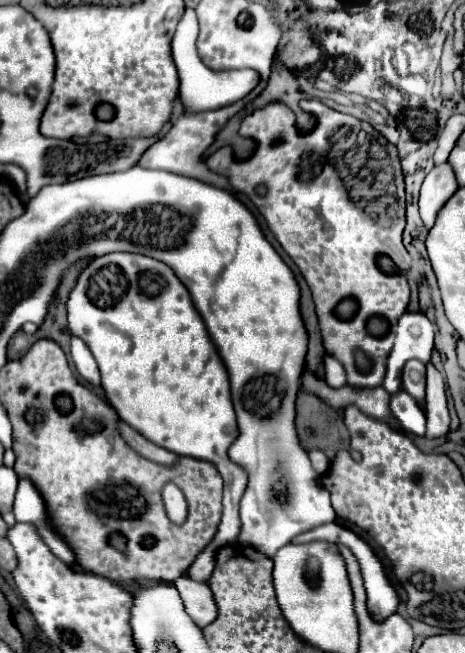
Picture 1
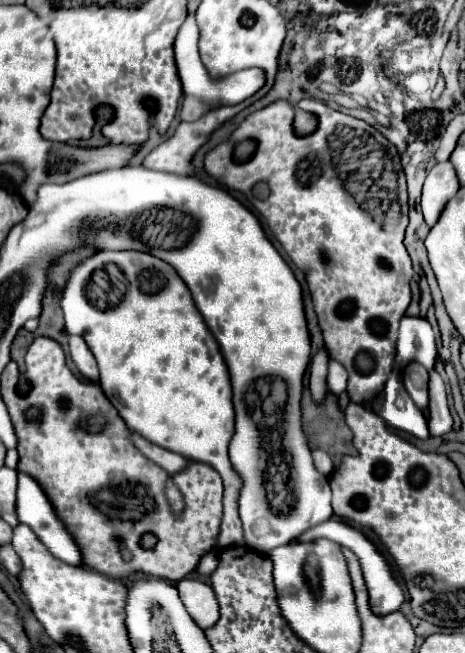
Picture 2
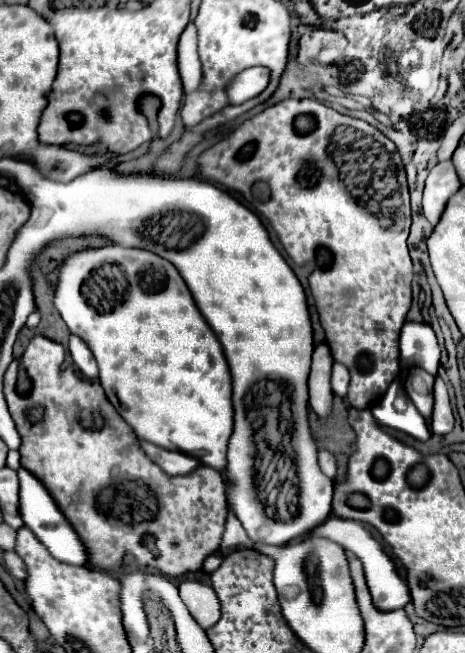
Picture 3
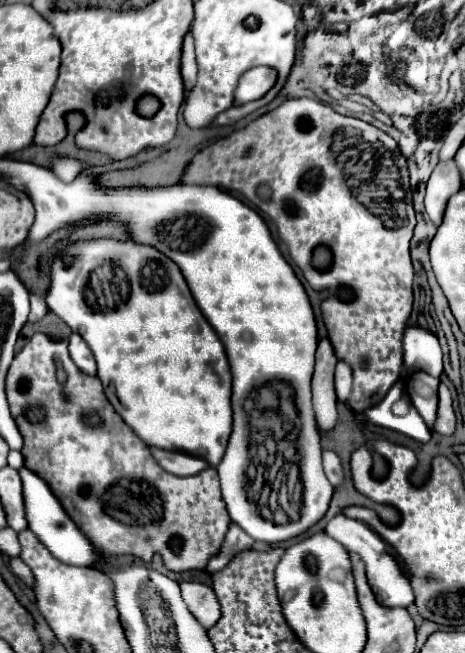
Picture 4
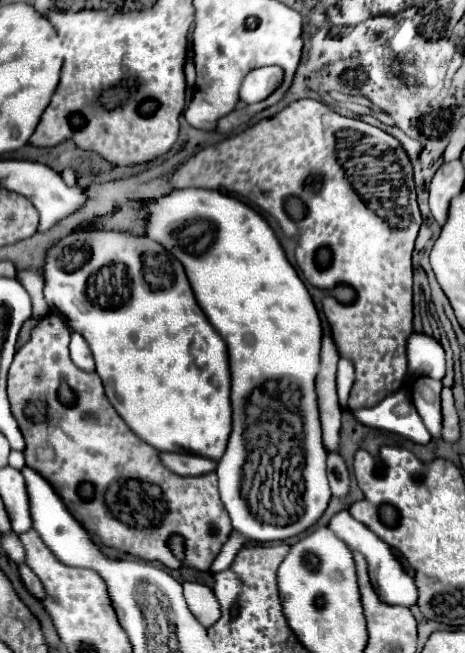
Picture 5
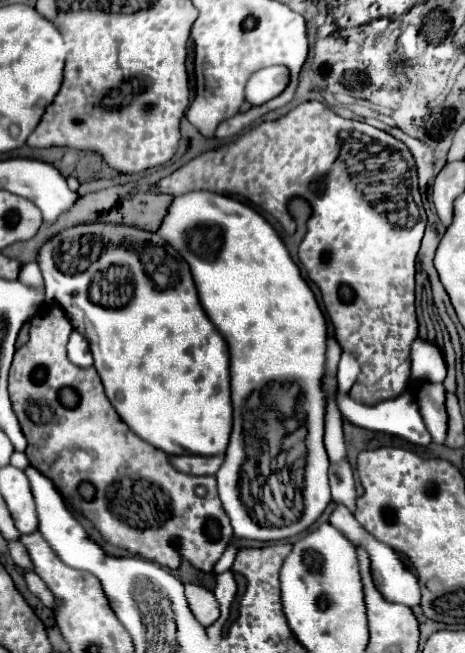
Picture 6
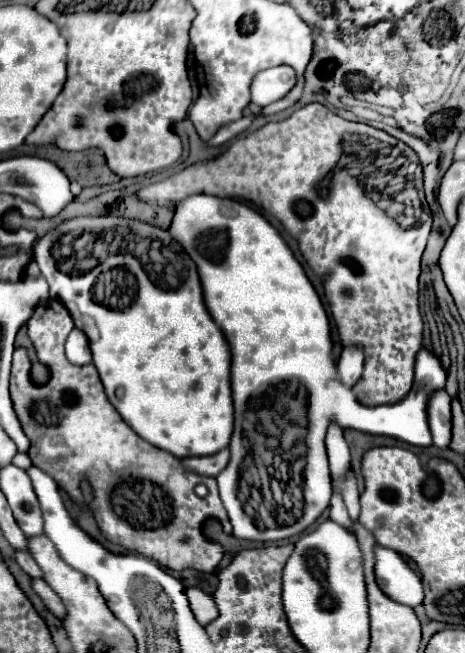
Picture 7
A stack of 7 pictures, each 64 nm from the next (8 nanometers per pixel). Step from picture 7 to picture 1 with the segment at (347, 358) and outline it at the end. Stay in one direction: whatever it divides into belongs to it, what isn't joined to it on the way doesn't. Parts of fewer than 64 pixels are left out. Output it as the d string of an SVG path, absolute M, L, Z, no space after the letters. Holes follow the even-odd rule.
M330 354L324 356L324 368L326 368L326 382L328 386L332 388L340 388L346 384L346 372L344 372L344 366Z

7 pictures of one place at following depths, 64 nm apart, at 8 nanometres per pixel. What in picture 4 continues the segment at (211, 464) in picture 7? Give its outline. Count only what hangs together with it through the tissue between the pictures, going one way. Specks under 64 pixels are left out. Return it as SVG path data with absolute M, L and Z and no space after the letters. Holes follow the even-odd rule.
M150 448L150 454L166 472L176 474L176 476L192 476L192 474L198 474L200 470L208 468L206 460L200 460L200 458L184 454L184 452L168 452L168 450L160 450L160 448Z

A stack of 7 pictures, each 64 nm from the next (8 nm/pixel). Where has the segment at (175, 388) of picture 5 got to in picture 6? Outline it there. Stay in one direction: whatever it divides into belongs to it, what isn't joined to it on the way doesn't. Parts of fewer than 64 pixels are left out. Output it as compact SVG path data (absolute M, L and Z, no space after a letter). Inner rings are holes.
M82 224L50 238L40 250L38 266L46 284L46 304L60 306L74 330L88 338L106 396L130 430L166 454L224 454L232 432L228 344L202 310L182 256L158 234L134 226ZM70 266L88 268L70 276Z

